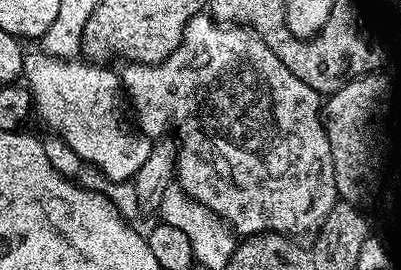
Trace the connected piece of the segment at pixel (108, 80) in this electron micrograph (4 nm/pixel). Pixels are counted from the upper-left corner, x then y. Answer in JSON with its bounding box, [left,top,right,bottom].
[23,49,149,180]

